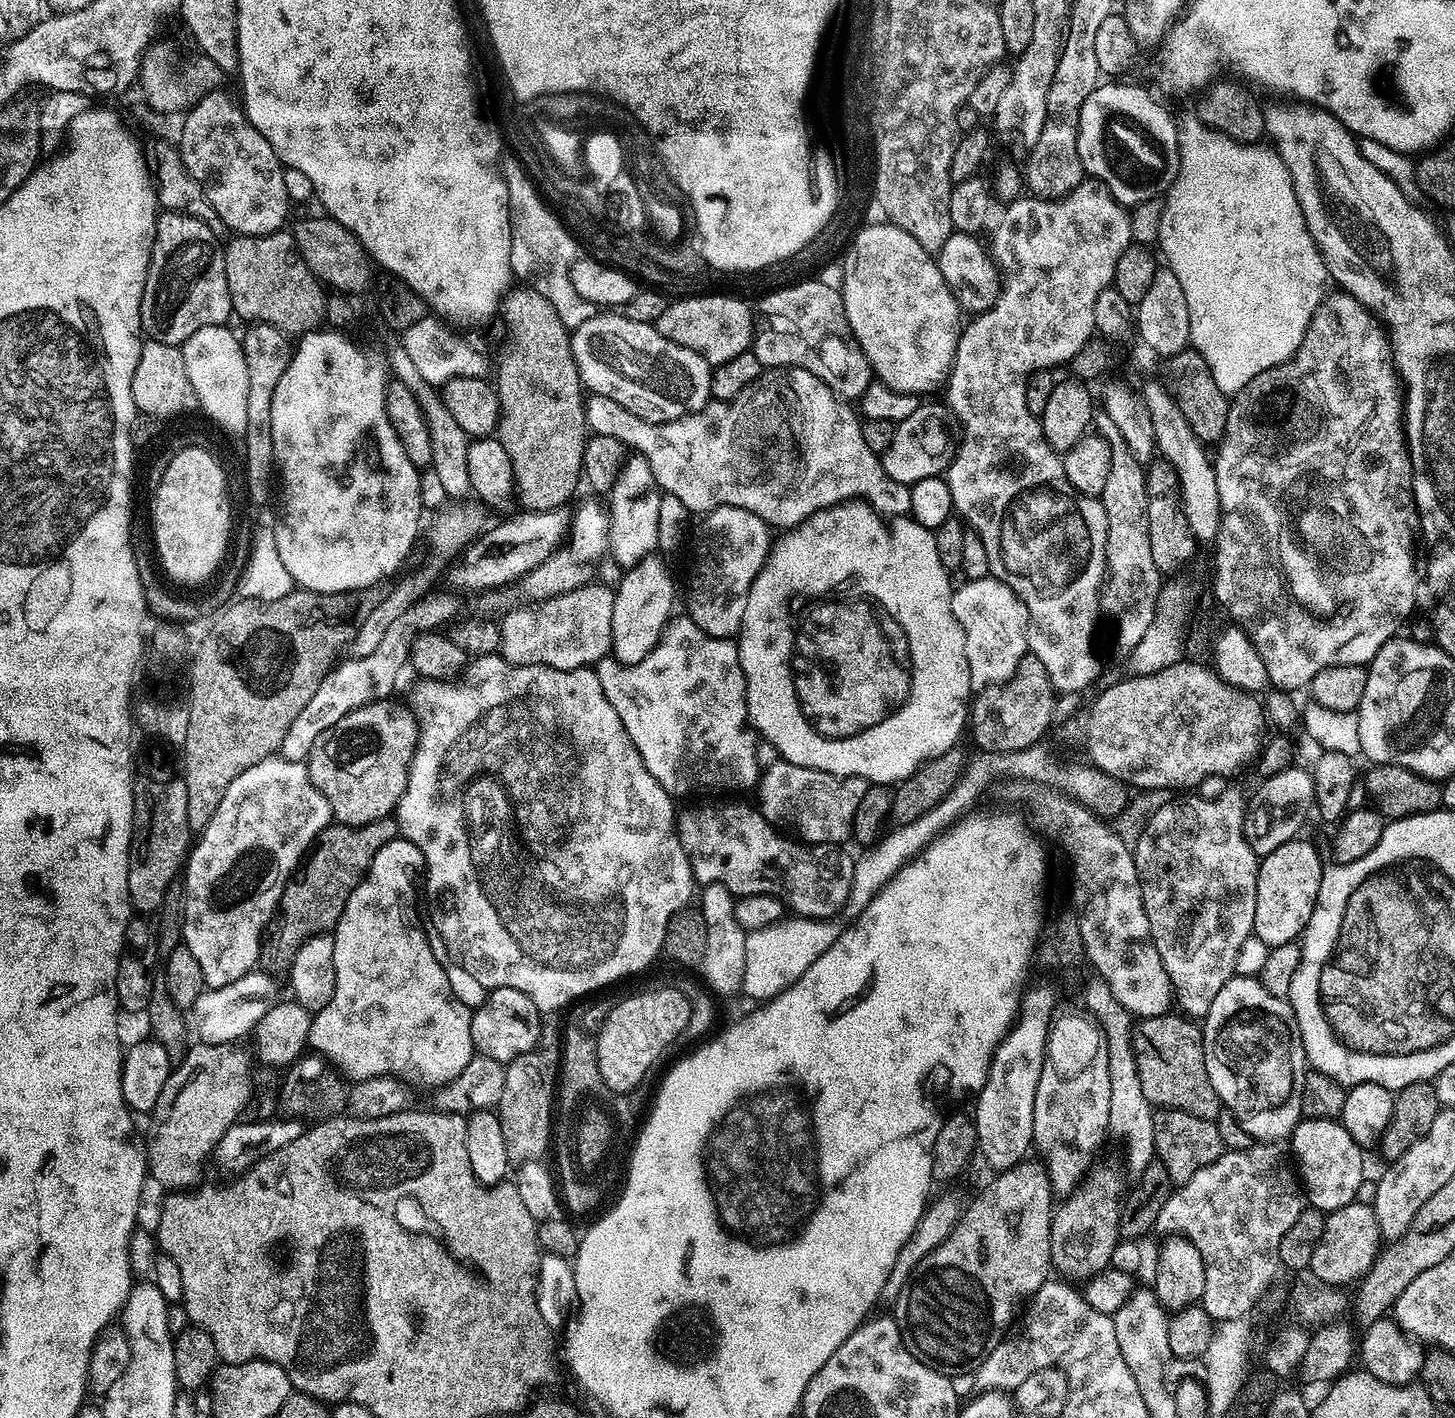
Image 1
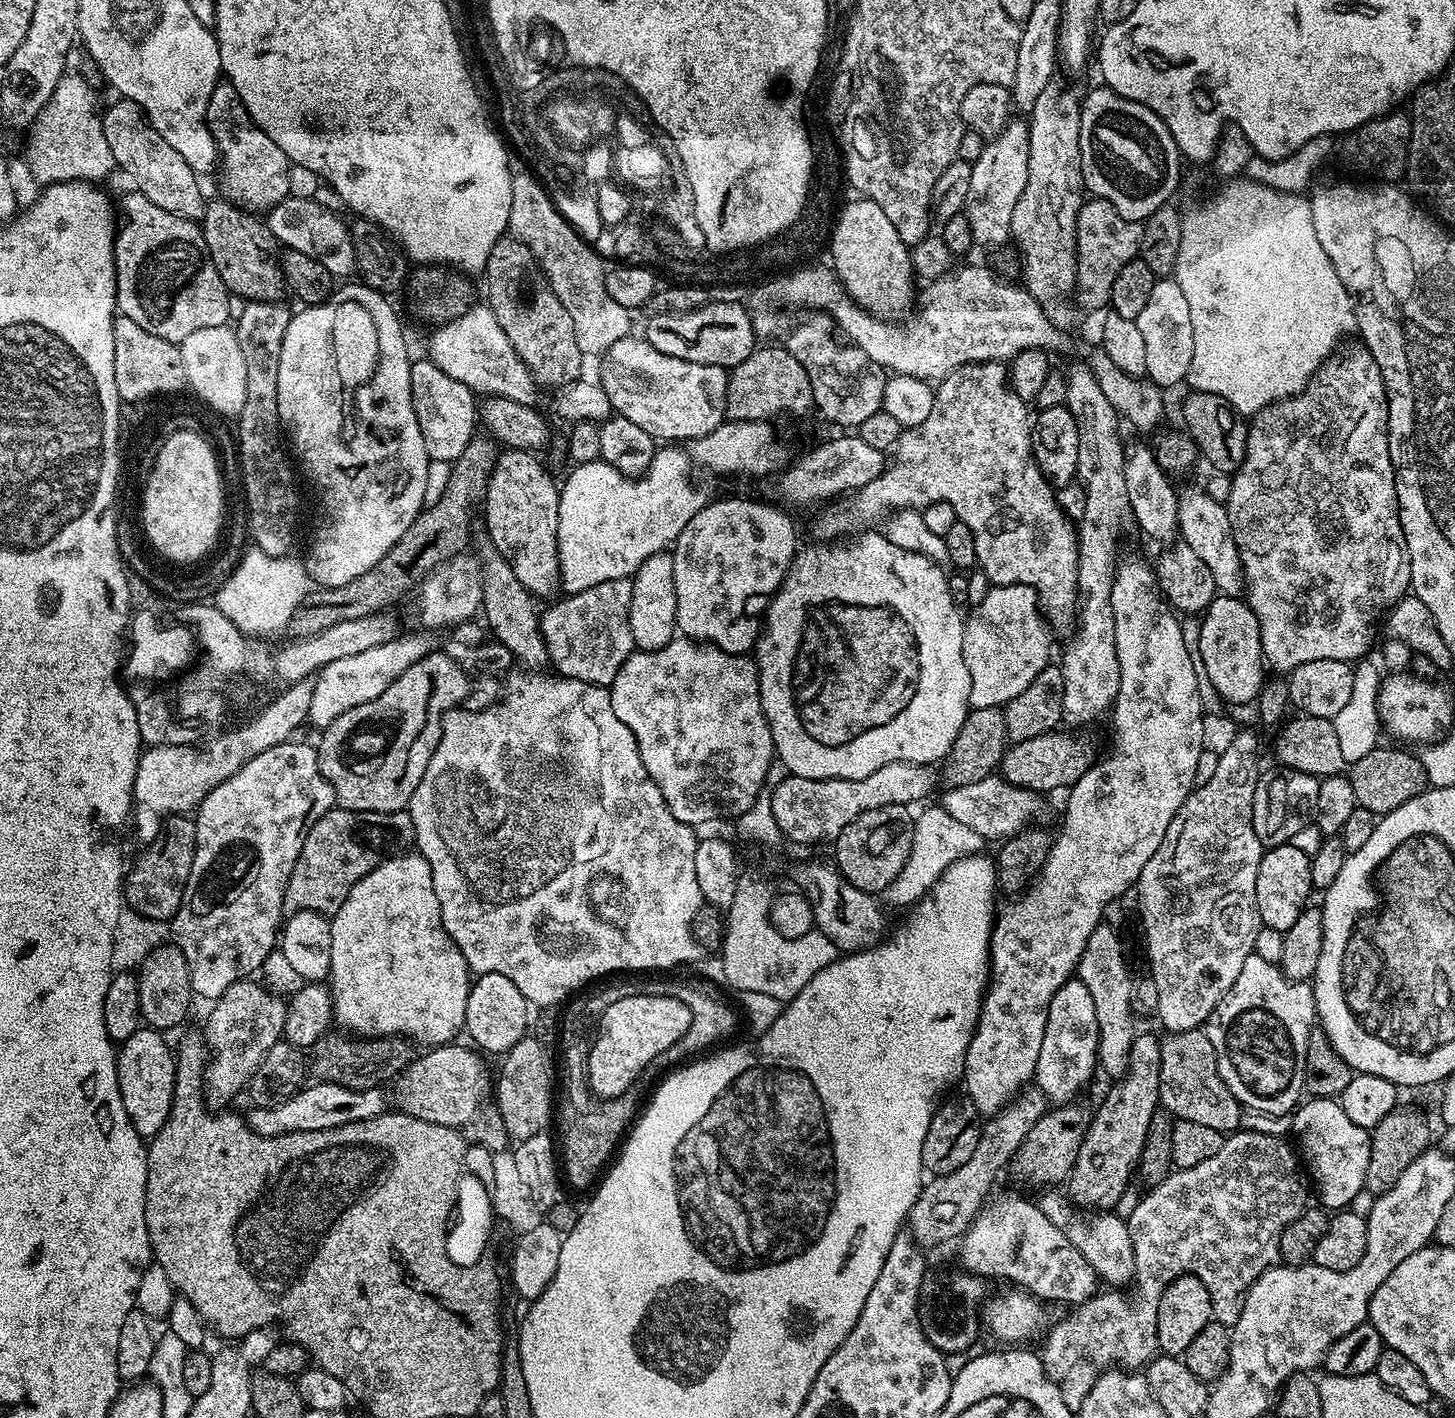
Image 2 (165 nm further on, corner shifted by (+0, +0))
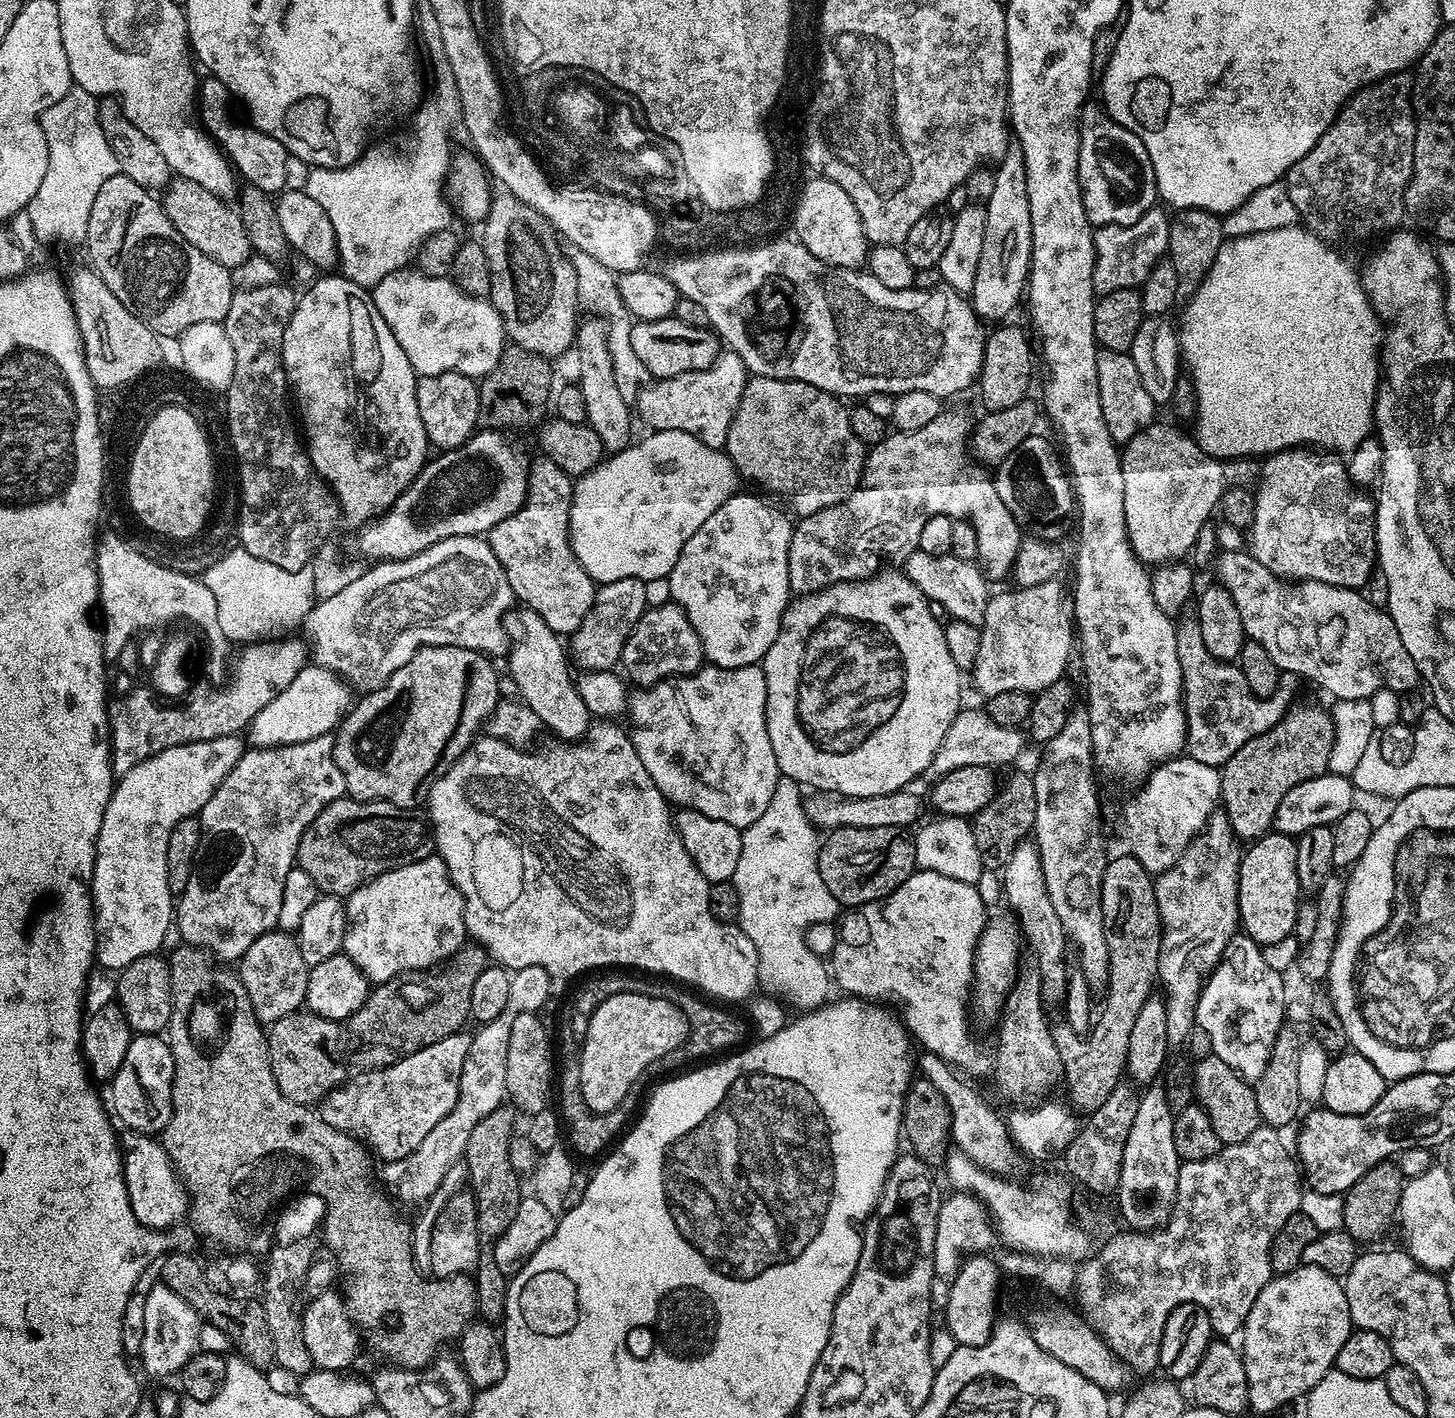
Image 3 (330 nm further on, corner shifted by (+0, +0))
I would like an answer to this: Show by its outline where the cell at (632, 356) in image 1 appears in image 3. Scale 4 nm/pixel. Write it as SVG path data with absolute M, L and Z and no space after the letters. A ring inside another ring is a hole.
M735 350L721 351L715 362L705 368L665 376L649 383L639 391L634 401L635 411L652 430L669 428L694 434L712 448L723 449L728 442L730 422L738 410L742 390L750 379L749 365Z

